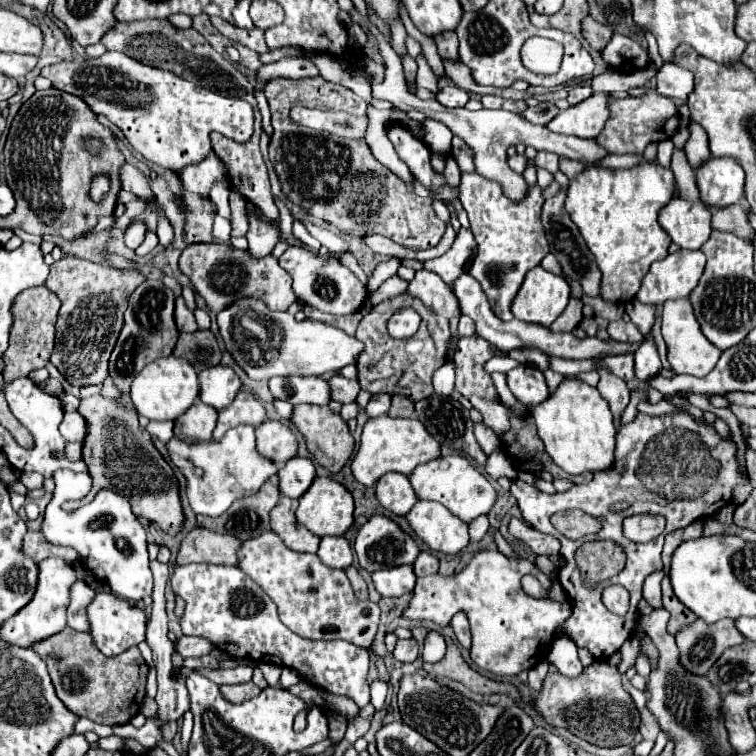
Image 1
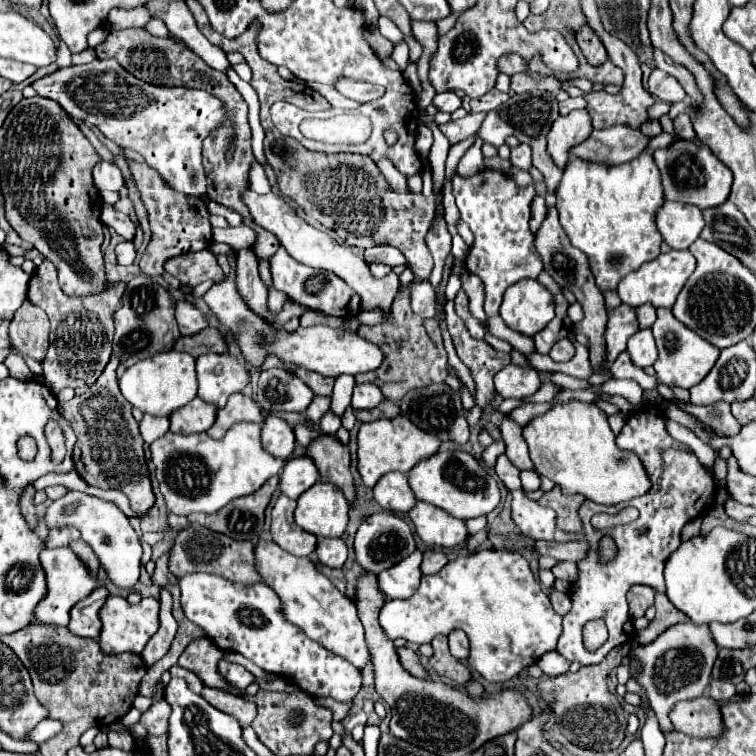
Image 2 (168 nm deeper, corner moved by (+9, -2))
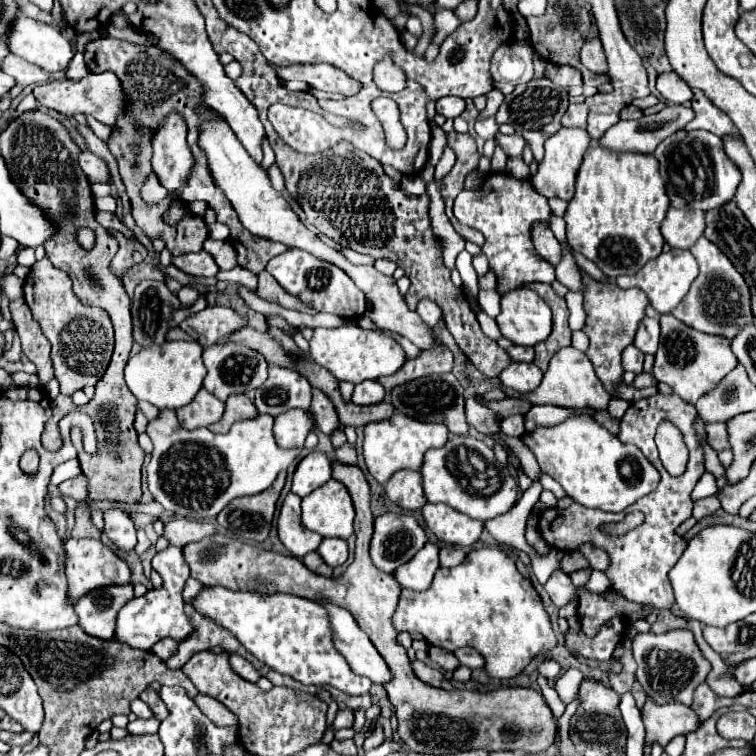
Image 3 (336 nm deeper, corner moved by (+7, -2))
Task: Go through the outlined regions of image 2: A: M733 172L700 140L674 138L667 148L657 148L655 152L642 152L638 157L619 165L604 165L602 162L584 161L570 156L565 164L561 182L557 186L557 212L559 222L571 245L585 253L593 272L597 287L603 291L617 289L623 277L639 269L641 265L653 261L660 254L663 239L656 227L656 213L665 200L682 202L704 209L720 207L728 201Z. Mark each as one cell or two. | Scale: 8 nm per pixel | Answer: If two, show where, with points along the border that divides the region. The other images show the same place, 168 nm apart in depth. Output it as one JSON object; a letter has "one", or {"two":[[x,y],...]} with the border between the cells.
{"A":{"two":[[652,152],[653,162],[661,177],[663,196],[666,199]]}}

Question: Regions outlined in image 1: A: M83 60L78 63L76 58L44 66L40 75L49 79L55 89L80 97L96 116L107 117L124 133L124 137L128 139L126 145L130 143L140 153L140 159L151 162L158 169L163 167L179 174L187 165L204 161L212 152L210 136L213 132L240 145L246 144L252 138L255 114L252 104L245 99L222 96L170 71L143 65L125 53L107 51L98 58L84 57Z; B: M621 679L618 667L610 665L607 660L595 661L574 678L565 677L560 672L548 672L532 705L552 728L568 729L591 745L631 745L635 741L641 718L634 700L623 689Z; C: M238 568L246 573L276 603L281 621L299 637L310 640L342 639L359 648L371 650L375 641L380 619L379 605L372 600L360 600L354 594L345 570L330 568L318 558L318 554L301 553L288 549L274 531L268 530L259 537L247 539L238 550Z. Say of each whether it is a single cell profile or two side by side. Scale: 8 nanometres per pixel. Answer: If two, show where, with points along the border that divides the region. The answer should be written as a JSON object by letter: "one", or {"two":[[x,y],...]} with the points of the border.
{"A":"one","B":"one","C":"one"}

